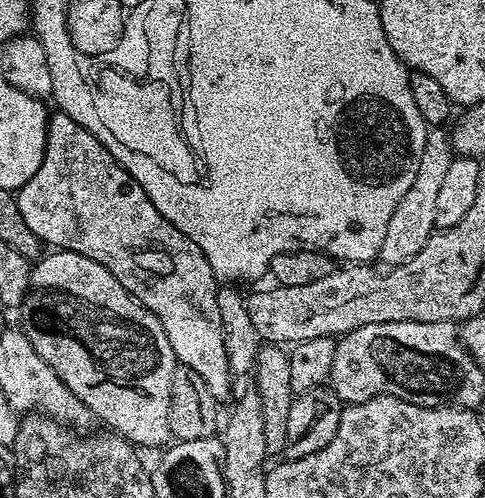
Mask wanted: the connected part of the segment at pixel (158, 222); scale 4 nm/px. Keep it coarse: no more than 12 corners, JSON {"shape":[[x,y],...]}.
{"shape":[[73,116],[17,191],[48,247],[153,312],[220,400],[233,375],[195,238]]}

